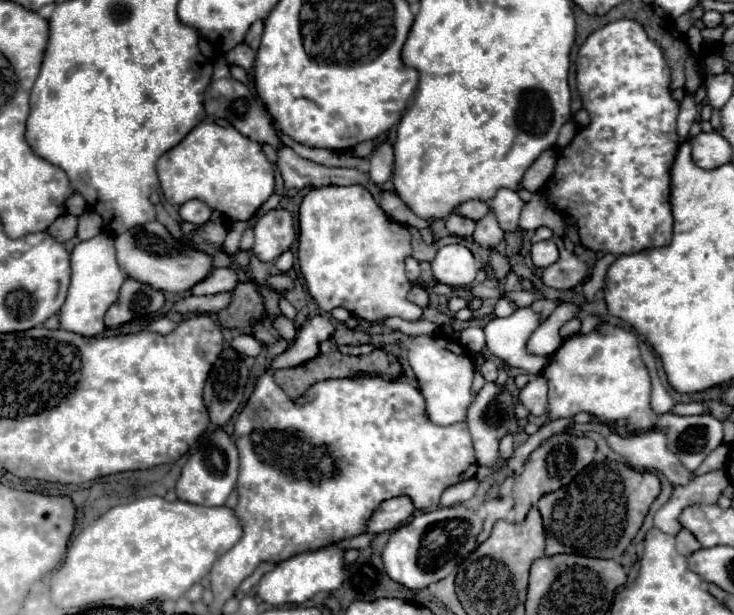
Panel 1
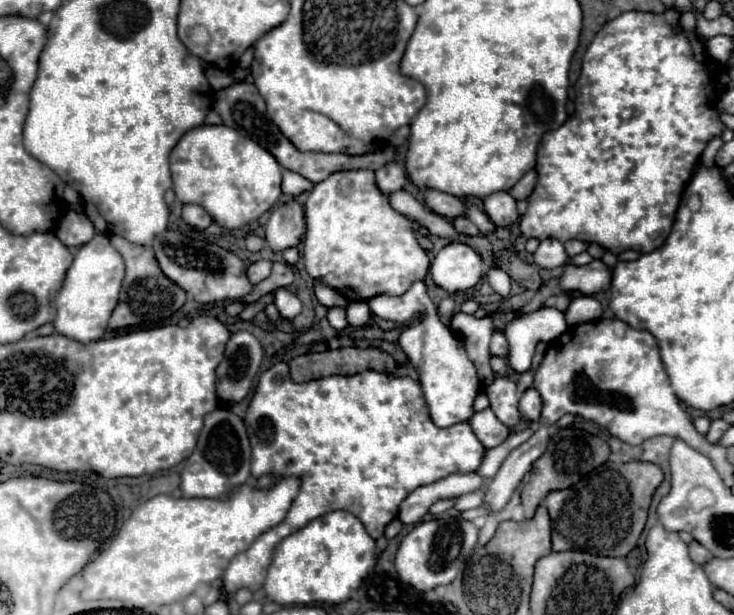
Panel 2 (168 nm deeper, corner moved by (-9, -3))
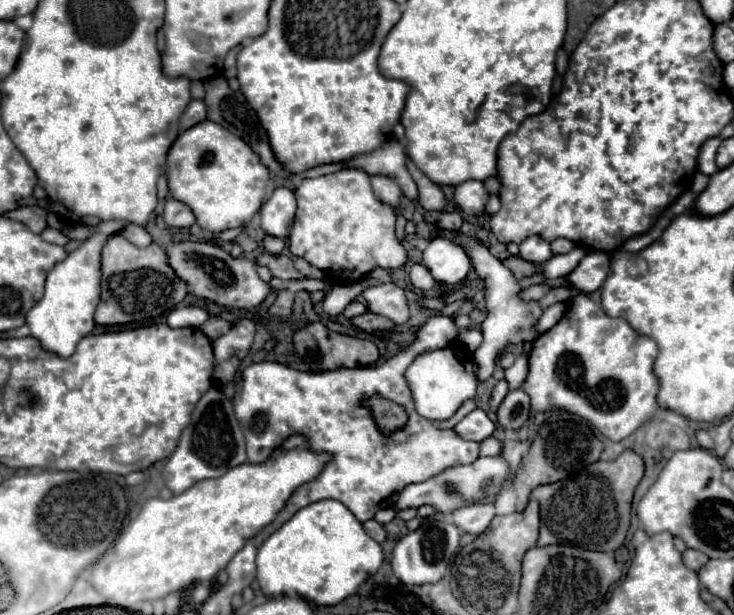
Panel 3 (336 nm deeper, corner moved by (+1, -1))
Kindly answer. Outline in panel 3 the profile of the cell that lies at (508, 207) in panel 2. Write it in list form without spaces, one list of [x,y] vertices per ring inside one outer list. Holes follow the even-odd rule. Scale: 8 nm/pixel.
[[[464,181],[454,187],[454,201],[466,215],[484,215],[488,191],[480,181]]]

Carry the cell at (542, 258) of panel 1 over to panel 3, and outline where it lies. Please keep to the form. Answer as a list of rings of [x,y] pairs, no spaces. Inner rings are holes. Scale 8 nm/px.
[[[528,237],[526,241],[520,243],[520,257],[530,261],[530,263],[546,263],[552,257],[550,243],[544,241],[542,237]]]

